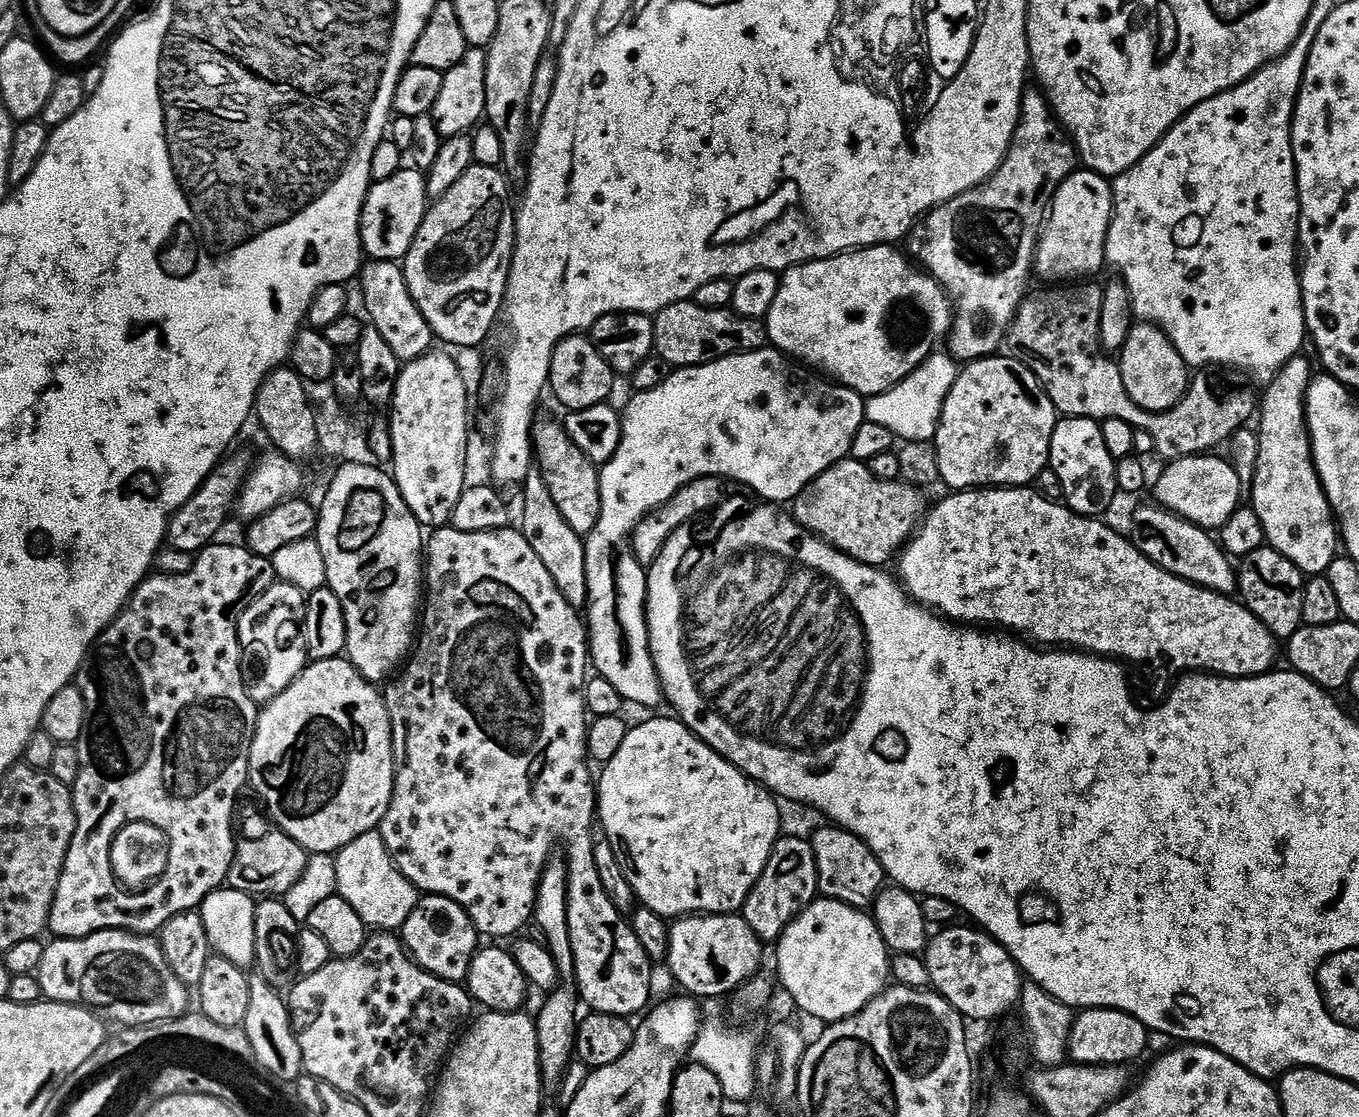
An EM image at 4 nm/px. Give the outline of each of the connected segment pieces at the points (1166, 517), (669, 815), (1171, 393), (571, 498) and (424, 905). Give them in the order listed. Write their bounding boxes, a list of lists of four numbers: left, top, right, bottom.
[[1132,506,1238,594],[598,720,782,918],[1118,322,1190,414],[538,427,600,538],[402,895,478,985]]

